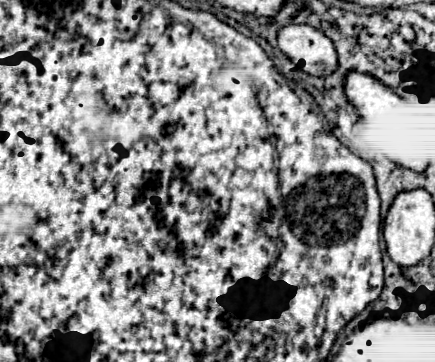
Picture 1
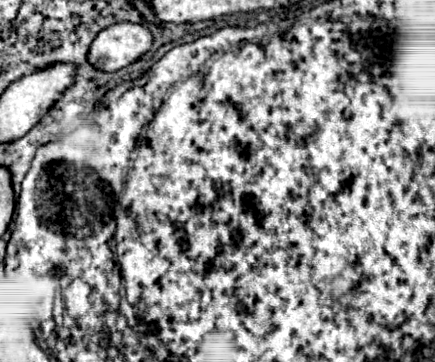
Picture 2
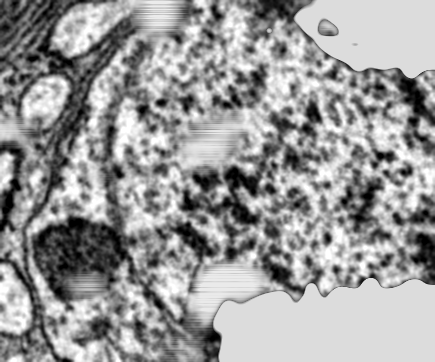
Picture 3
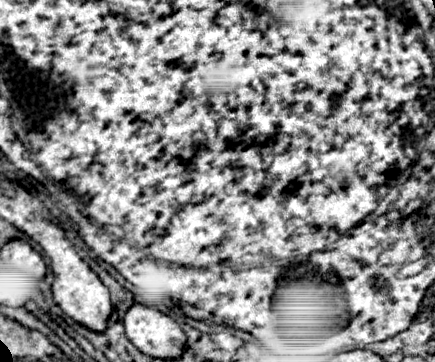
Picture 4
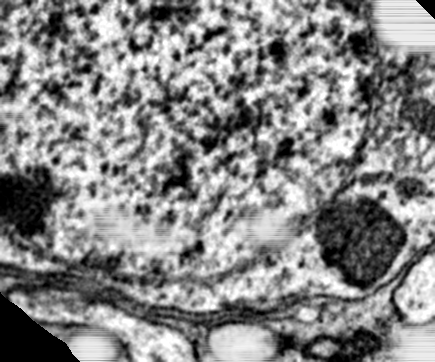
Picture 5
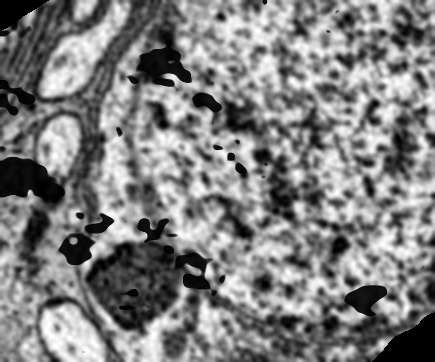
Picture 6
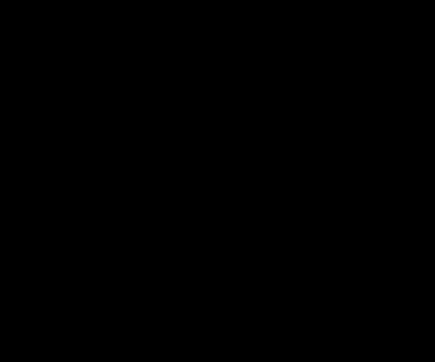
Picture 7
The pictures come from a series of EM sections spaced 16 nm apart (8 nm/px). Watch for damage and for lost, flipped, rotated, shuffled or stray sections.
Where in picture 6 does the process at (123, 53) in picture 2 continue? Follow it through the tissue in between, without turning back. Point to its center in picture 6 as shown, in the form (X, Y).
(59, 142)

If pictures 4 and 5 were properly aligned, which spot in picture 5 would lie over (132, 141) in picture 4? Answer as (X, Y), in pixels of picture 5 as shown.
(123, 190)

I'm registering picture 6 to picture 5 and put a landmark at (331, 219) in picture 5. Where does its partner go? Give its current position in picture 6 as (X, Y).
(162, 260)

